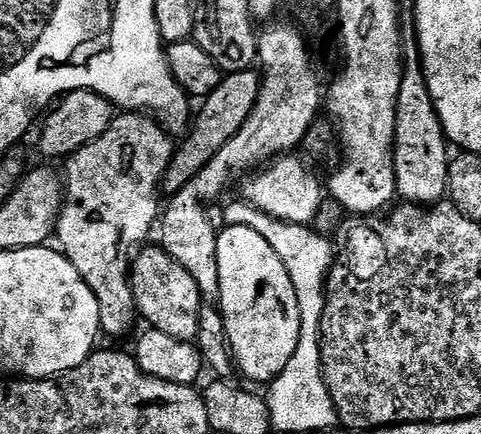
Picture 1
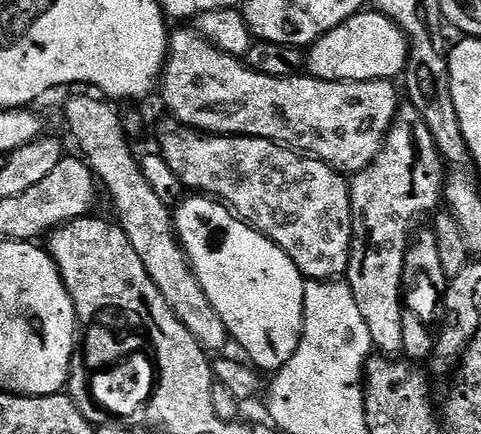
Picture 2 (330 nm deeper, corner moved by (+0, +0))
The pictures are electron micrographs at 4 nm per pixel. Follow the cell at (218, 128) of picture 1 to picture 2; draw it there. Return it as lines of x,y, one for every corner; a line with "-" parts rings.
361,10
342,26
317,38
306,52
306,72
326,82
395,81
408,65
408,37
389,16
375,10

